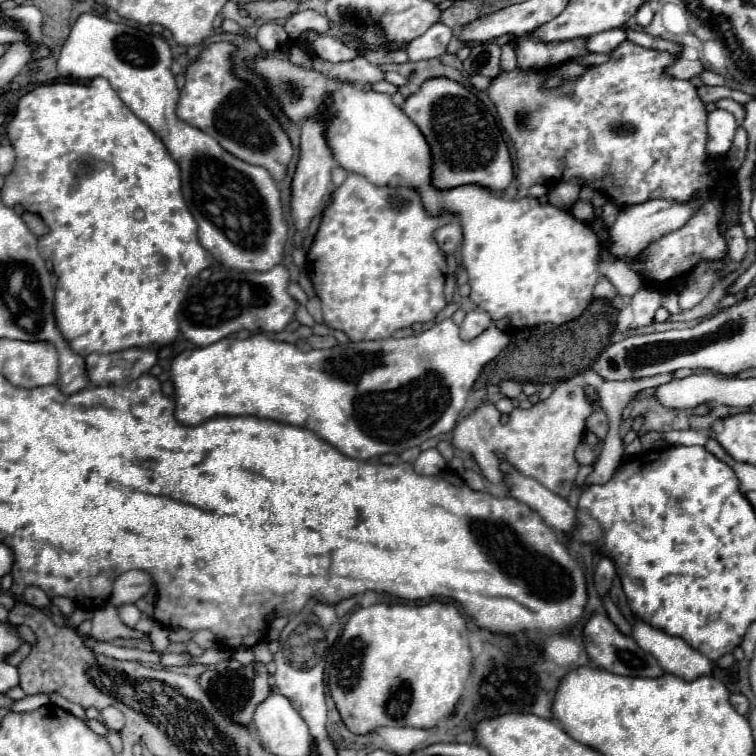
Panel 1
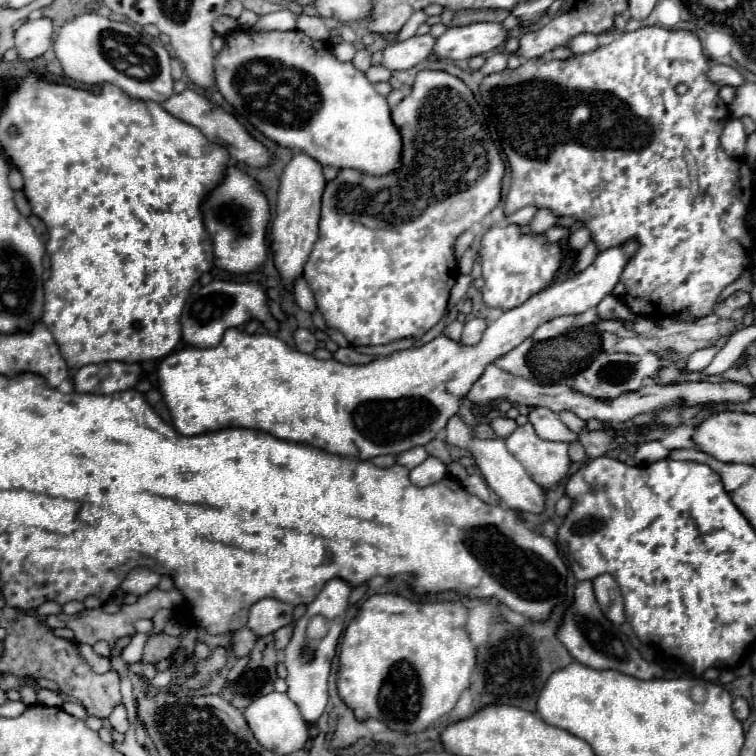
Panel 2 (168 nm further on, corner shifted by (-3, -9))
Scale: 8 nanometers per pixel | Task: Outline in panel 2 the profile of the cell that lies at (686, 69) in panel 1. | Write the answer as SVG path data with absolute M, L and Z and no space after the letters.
M714 63L708 71L708 77L716 83L716 85L732 85L732 87L740 87L746 83L746 79L742 77L742 73L730 65L718 65Z

